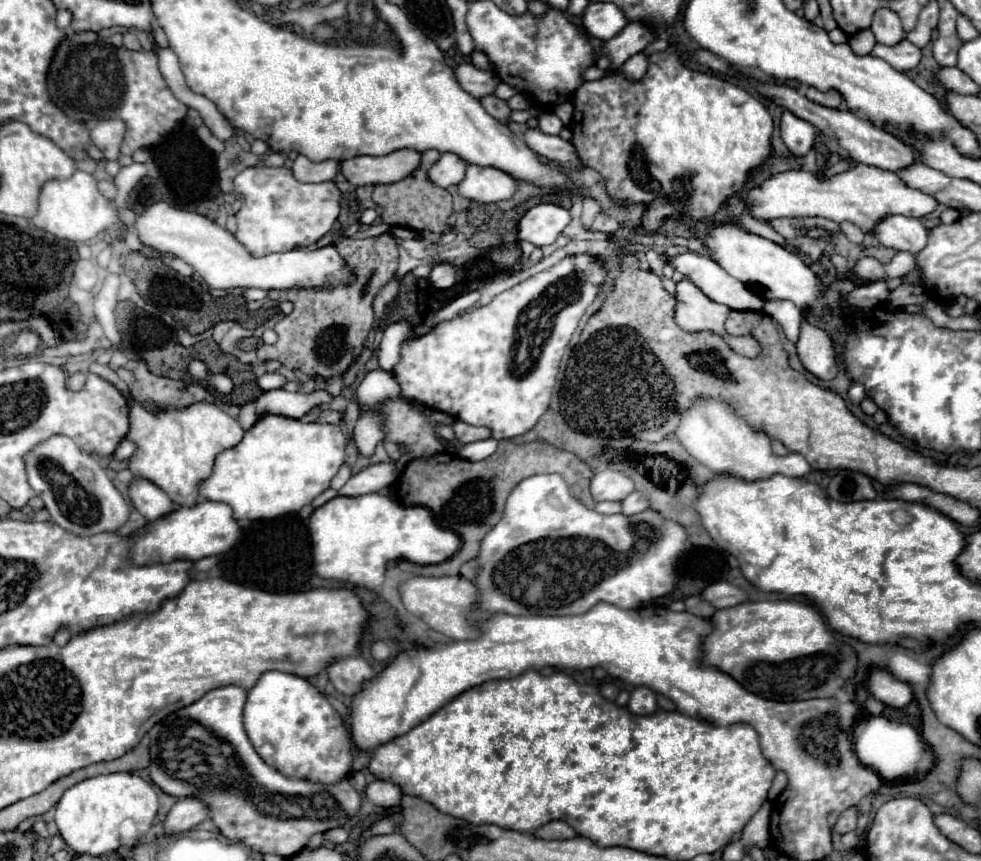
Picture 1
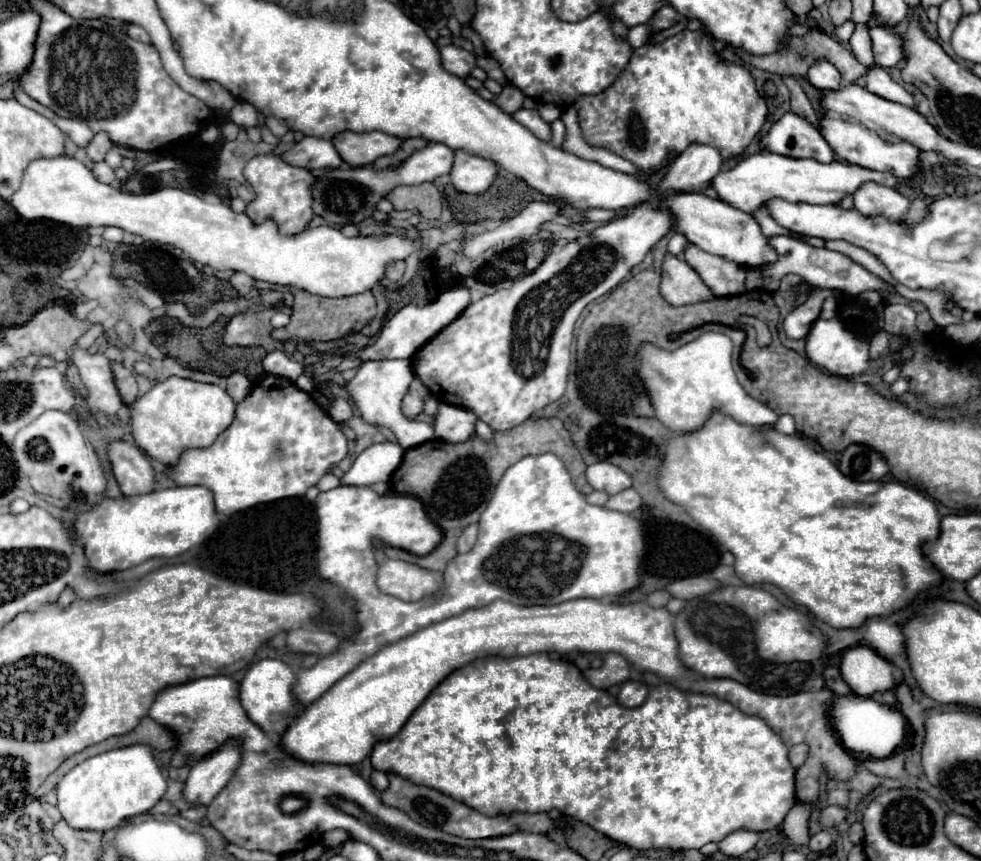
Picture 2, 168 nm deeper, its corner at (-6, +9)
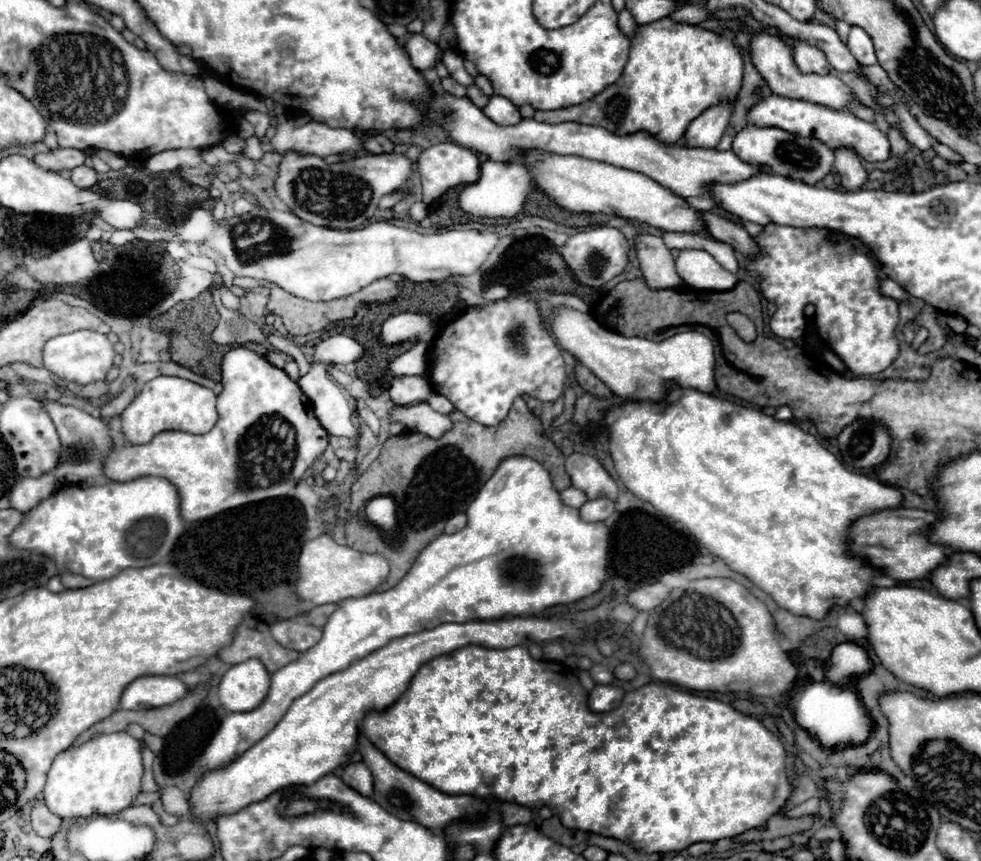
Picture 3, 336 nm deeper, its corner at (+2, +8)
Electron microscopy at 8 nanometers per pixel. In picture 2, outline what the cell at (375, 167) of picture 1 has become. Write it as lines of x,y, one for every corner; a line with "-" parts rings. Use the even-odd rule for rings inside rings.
340,132
332,138
334,148
350,166
368,166
382,154
392,154
400,148
400,138
384,132

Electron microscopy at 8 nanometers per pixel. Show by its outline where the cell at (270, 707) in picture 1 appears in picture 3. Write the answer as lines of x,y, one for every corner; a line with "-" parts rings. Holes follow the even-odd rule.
258,659
238,663
224,673
218,685
220,703
234,713
254,711
260,707
260,699
268,695
268,679
270,673

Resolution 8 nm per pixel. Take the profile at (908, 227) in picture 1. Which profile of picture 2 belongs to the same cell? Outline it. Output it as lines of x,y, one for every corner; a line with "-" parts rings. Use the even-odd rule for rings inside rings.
864,182
854,192
854,206
862,214
884,214
886,218
900,220
908,212
910,200
892,188
876,182

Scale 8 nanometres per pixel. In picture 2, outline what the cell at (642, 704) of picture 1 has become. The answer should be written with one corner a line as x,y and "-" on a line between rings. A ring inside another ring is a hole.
628,680
620,686
616,700
620,706
640,706
640,702
644,702
644,694
648,694
648,686
644,682

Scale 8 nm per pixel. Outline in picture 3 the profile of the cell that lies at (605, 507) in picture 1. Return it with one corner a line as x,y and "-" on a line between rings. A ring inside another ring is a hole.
568,487
568,489
564,489
562,493
562,501
566,503
566,505
570,505
570,507
582,507
586,501
588,501
588,495
584,495
584,491
580,491
580,489
576,489
576,487

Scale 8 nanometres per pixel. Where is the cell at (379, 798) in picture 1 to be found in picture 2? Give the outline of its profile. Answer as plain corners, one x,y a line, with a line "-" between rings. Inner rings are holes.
374,770
374,772
370,774
370,784
372,784
372,788
376,788
378,792
384,792
384,790
388,788
388,778
386,778
384,772

